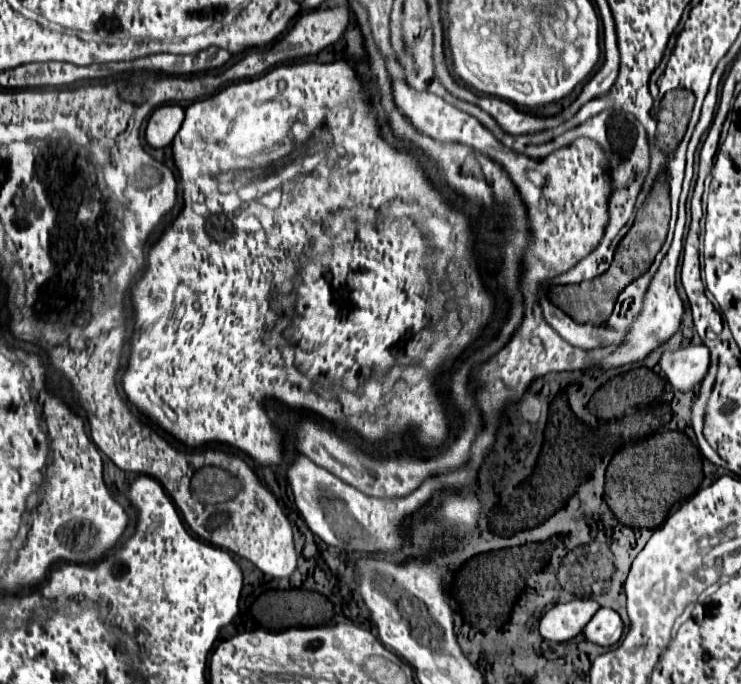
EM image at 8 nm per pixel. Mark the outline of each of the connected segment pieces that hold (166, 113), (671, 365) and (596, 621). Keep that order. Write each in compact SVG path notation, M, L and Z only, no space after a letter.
M180 105L158 107L148 119L146 141L156 149L168 147L174 135L178 133L178 129L182 127L182 121L184 121L184 109Z
M688 345L676 351L664 351L660 355L660 369L666 373L672 387L688 391L700 383L708 371L710 353L706 345Z
M598 609L592 621L582 629L582 635L586 637L586 641L594 645L612 647L620 641L622 631L624 631L624 623L614 609Z

